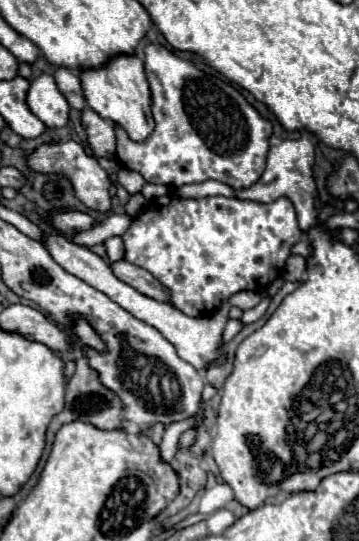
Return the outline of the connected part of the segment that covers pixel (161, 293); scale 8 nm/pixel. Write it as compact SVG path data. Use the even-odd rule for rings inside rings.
M126 260L112 262L110 270L114 272L114 276L118 280L122 280L124 284L128 284L134 290L142 292L144 296L150 296L150 298L160 300L160 302L168 302L168 298L170 298L168 288L164 288L148 270L142 270L142 268L134 266L134 264L126 262Z

